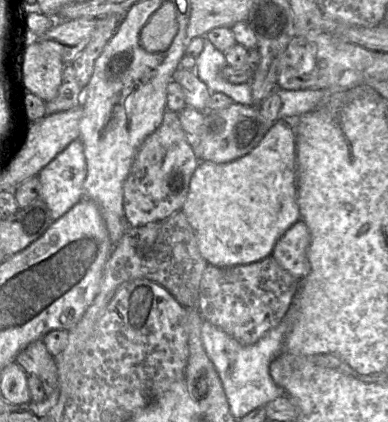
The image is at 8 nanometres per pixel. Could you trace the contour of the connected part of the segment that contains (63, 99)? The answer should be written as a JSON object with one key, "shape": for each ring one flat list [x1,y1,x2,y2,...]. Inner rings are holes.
{"shape":[[66,64,63,70,62,82,56,97,46,102,46,115,71,110,81,105,83,88,79,85,72,64]]}

